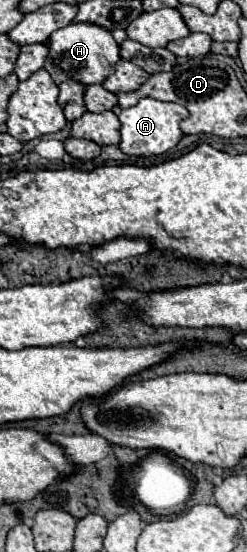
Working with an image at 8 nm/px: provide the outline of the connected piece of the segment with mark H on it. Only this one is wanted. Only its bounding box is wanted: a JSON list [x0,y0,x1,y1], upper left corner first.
[44,23,120,85]

